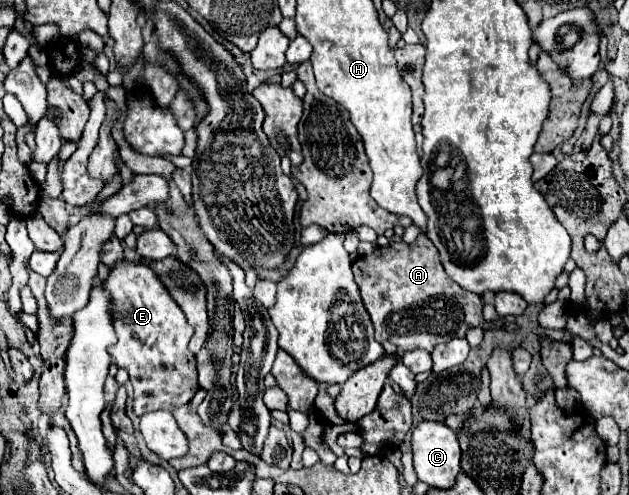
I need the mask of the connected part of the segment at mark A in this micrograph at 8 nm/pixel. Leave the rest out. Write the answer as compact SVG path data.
M418 235L416 243L392 241L388 247L378 247L372 255L358 257L352 265L352 271L360 287L364 307L374 323L374 335L378 343L390 341L400 351L412 351L412 349L432 351L434 345L448 343L454 337L464 337L470 327L478 327L484 323L480 295L464 291L444 273L444 267L440 265L438 259L438 251L426 235Z

